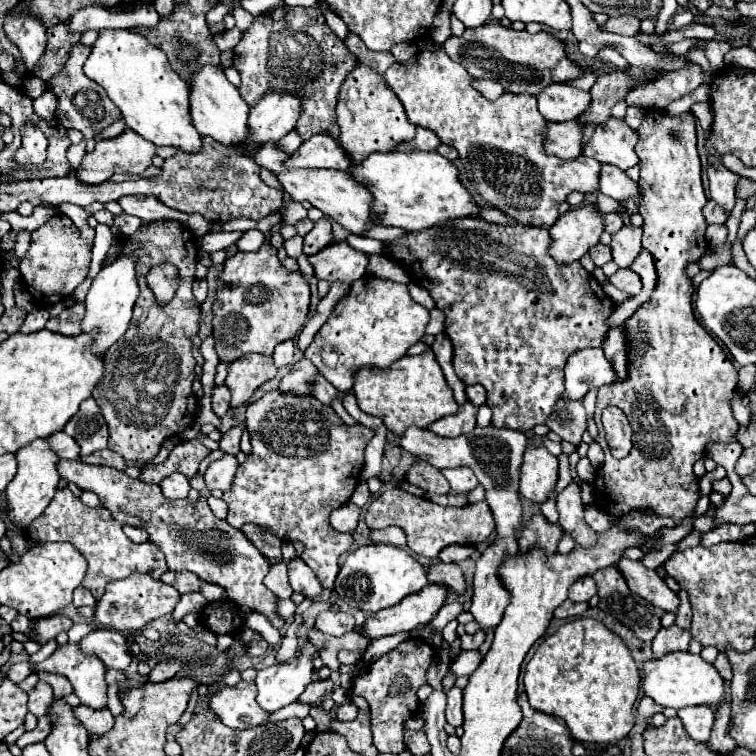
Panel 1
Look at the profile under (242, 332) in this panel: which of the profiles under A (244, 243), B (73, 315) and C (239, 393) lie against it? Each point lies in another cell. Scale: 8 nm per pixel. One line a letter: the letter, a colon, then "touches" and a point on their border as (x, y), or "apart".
A: touches (253, 251)
B: apart
C: touches (250, 354)

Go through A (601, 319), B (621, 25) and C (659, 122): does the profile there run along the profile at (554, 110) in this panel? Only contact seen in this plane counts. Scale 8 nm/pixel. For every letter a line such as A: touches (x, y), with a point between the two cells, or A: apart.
A: apart
B: apart
C: apart

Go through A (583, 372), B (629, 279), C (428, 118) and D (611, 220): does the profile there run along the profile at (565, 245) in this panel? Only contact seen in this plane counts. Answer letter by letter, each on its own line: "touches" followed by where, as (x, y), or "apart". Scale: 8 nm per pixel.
A: apart
B: apart
C: touches (554, 222)
D: touches (604, 222)

